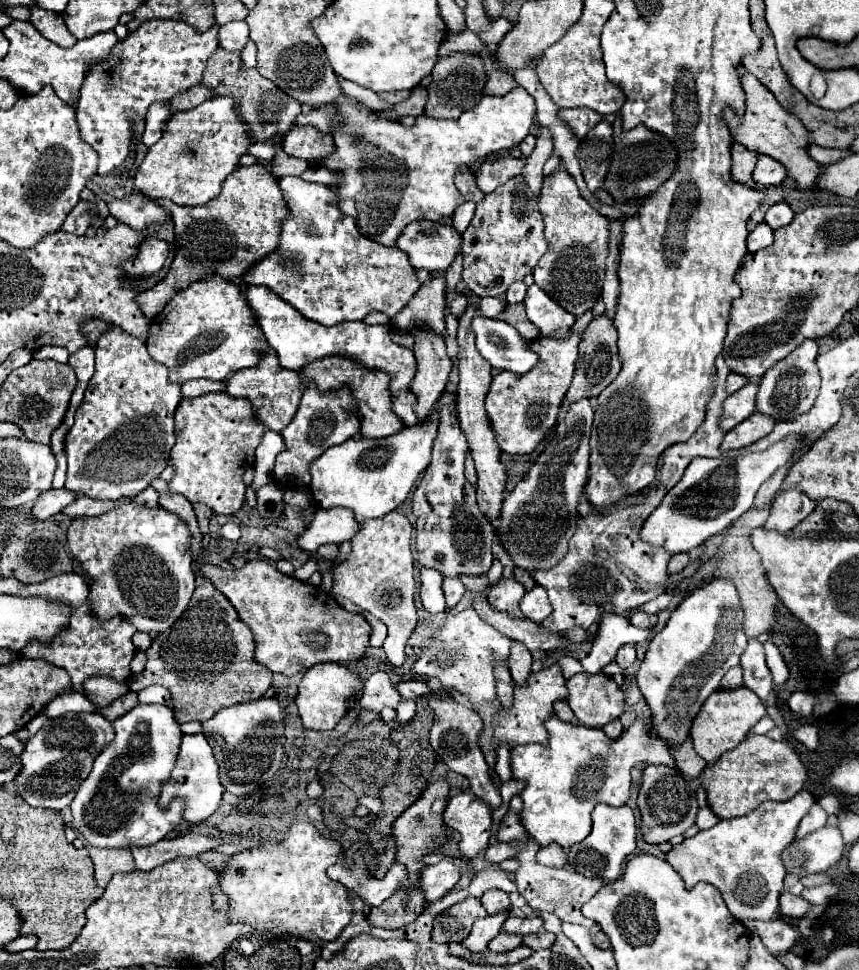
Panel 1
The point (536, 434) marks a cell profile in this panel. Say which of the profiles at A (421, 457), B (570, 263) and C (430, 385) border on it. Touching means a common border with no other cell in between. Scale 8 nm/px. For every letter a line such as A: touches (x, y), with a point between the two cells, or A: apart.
A: apart
B: touches (583, 312)
C: apart

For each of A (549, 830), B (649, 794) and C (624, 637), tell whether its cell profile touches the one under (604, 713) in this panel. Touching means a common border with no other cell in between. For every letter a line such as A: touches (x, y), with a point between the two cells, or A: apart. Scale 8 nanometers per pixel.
A: touches (589, 726)
B: apart
C: touches (592, 672)

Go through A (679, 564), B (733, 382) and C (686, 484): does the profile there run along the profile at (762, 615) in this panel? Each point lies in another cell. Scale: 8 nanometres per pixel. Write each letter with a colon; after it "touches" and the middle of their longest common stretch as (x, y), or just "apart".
A: apart
B: apart
C: touches (738, 518)

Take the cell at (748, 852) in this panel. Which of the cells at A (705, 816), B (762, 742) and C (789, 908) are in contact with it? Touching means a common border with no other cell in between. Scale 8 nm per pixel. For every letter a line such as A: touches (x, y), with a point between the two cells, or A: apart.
A: touches (711, 826)
B: touches (763, 802)
C: touches (777, 902)

